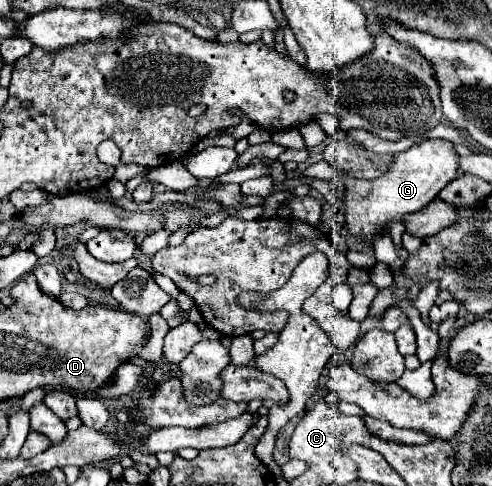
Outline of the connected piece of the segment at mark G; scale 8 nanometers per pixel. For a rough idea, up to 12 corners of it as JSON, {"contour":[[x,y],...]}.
{"contour":[[449,141],[397,153],[379,179],[347,179],[349,233],[373,245],[459,177]]}

